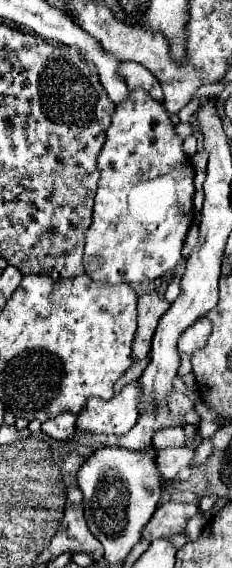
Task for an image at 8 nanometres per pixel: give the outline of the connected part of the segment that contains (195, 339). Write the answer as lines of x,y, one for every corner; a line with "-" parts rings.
200,317
194,325
190,325
178,339
178,353
182,357
190,357
194,351
202,349
210,337
212,325
206,317

